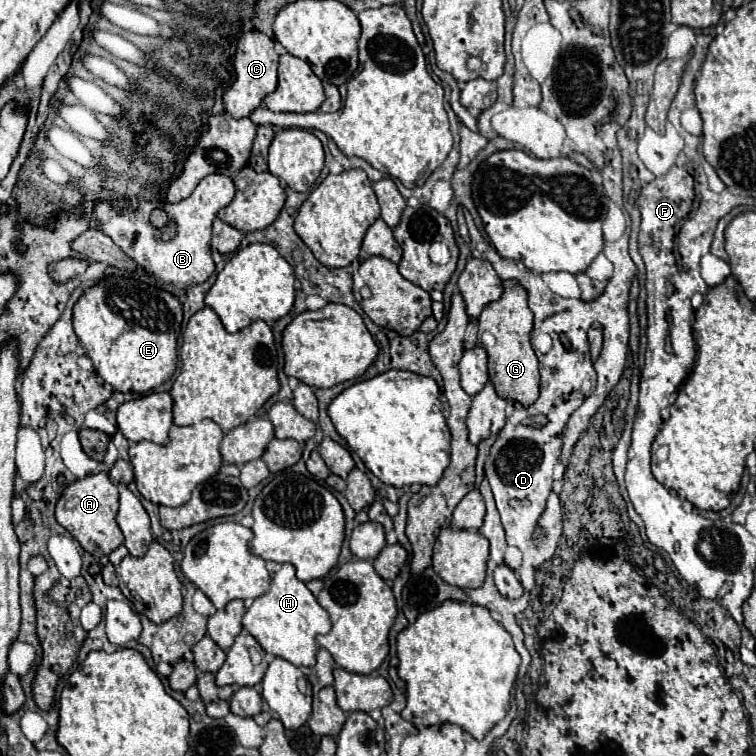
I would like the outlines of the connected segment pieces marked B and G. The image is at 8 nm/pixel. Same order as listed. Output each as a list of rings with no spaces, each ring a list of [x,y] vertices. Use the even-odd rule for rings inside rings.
[[[211,173],[201,179],[195,191],[179,201],[179,203],[159,203],[145,201],[139,197],[111,197],[107,201],[97,201],[93,207],[93,227],[105,235],[109,235],[115,245],[119,245],[137,265],[145,271],[157,275],[165,283],[181,283],[181,285],[199,285],[215,273],[215,263],[211,257],[211,225],[217,217],[217,211],[229,205],[235,197],[235,185],[229,175]],[[119,201],[129,203],[129,209],[123,211]],[[153,209],[167,209],[169,219],[175,223],[175,233],[169,235],[165,231],[157,231],[149,223],[149,215]]]
[[[503,281],[503,295],[499,301],[489,303],[479,315],[479,335],[489,331],[495,335],[495,345],[487,349],[489,353],[489,379],[495,385],[497,393],[513,403],[529,407],[539,397],[539,365],[535,351],[531,347],[531,329],[533,313],[527,307],[527,293],[517,285],[517,281]]]

